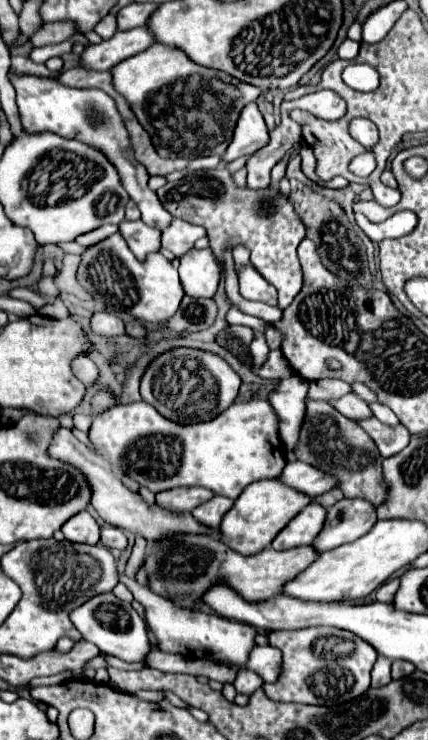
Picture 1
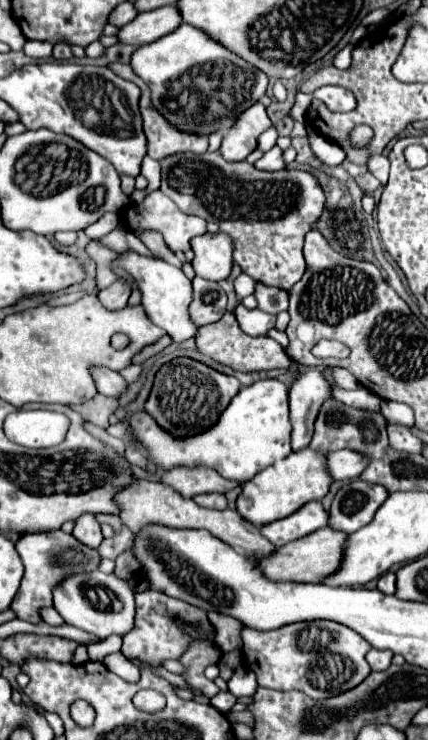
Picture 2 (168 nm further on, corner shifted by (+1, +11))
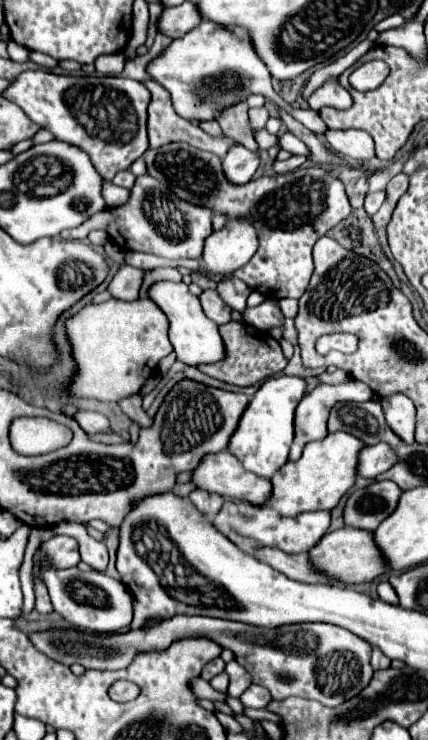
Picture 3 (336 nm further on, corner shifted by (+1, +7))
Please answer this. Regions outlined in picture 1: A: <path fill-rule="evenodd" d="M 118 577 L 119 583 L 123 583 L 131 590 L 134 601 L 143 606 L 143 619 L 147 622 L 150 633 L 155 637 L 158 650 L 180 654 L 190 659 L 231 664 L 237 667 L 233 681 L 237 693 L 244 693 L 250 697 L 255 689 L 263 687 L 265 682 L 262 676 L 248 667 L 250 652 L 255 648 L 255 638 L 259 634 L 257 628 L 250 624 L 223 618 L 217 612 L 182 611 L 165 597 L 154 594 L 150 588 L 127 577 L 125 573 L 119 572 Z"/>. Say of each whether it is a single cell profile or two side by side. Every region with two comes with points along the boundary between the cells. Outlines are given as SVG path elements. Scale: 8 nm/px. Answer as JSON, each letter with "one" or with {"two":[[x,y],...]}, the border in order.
{"A":"one"}

